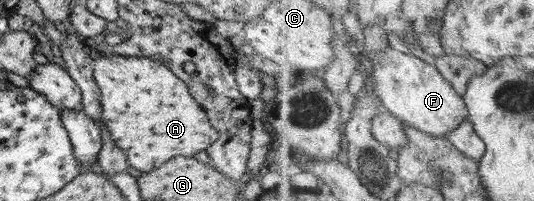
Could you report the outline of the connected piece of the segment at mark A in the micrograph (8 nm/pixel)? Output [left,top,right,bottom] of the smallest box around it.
[91,56,217,173]

